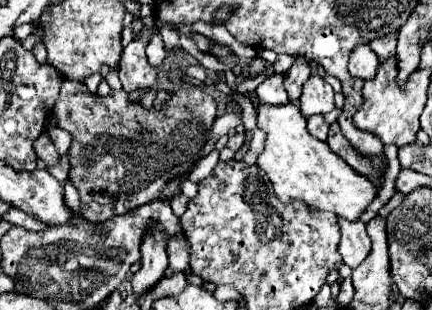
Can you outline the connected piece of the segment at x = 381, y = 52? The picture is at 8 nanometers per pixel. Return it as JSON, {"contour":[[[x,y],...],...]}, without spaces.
{"contour":[[[393,33],[391,37],[387,35],[387,37],[381,37],[381,39],[375,39],[371,43],[371,49],[383,61],[383,59],[389,59],[391,55],[395,55],[395,43],[397,43],[397,33]]]}

